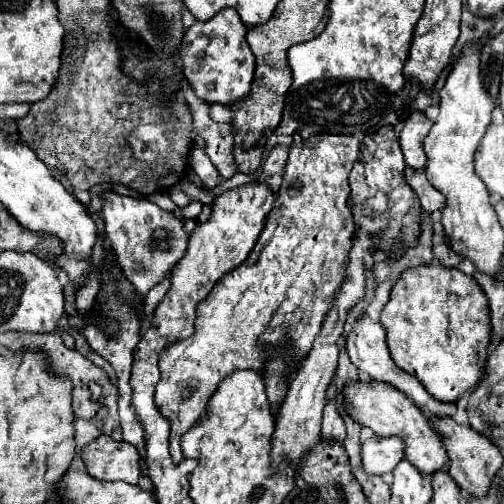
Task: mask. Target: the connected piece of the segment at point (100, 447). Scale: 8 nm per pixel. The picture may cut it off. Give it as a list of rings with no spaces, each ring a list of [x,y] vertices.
[[[101,435],[81,451],[87,473],[101,481],[125,481],[137,485],[141,475],[141,455],[137,447]]]

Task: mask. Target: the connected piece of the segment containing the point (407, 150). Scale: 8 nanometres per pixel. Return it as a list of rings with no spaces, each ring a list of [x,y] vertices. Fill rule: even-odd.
[[[411,111],[411,115],[403,125],[403,131],[399,133],[399,143],[401,143],[405,163],[413,169],[425,167],[423,139],[427,137],[431,127],[433,127],[433,121],[423,111]]]

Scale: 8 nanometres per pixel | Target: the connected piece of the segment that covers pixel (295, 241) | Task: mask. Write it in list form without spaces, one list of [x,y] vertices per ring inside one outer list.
[[[293,133],[293,143],[289,147],[289,159],[283,173],[283,185],[277,193],[275,205],[267,217],[267,223],[245,259],[237,269],[229,271],[207,295],[203,303],[199,303],[195,333],[189,339],[177,341],[167,347],[167,351],[159,359],[161,379],[155,391],[155,403],[159,411],[171,421],[171,455],[179,463],[181,447],[179,439],[187,433],[197,419],[205,413],[207,399],[217,389],[217,383],[233,373],[235,369],[257,369],[263,371],[261,345],[279,343],[285,337],[293,339],[293,351],[285,355],[303,359],[315,337],[321,331],[321,323],[329,303],[333,303],[333,291],[337,291],[337,283],[341,283],[341,267],[345,267],[345,253],[349,251],[351,235],[355,231],[353,213],[349,207],[349,171],[359,157],[359,139],[349,135],[331,135],[319,133],[309,139],[301,139],[299,133]]]

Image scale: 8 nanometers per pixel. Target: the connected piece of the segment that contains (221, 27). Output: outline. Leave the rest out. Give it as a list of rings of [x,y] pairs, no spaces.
[[[223,9],[209,21],[195,21],[185,31],[179,49],[183,73],[203,101],[231,105],[249,93],[255,73],[255,57],[245,35],[247,27],[233,9]]]

